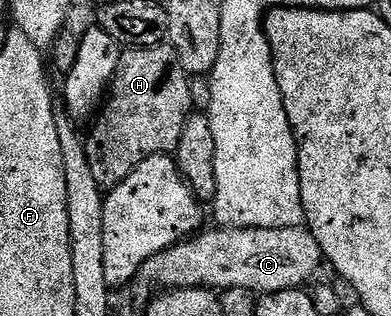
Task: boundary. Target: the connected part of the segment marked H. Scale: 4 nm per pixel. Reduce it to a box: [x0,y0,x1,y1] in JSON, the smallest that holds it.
[85,44,192,188]

